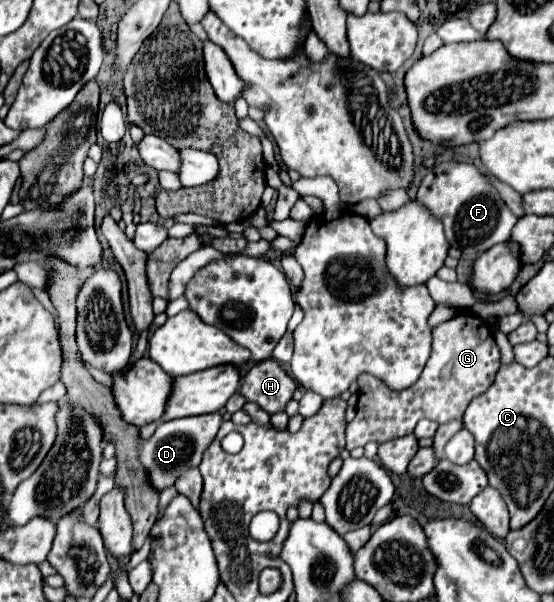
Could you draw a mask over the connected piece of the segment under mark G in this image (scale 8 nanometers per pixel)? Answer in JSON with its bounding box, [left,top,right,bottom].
[346,310,500,450]

